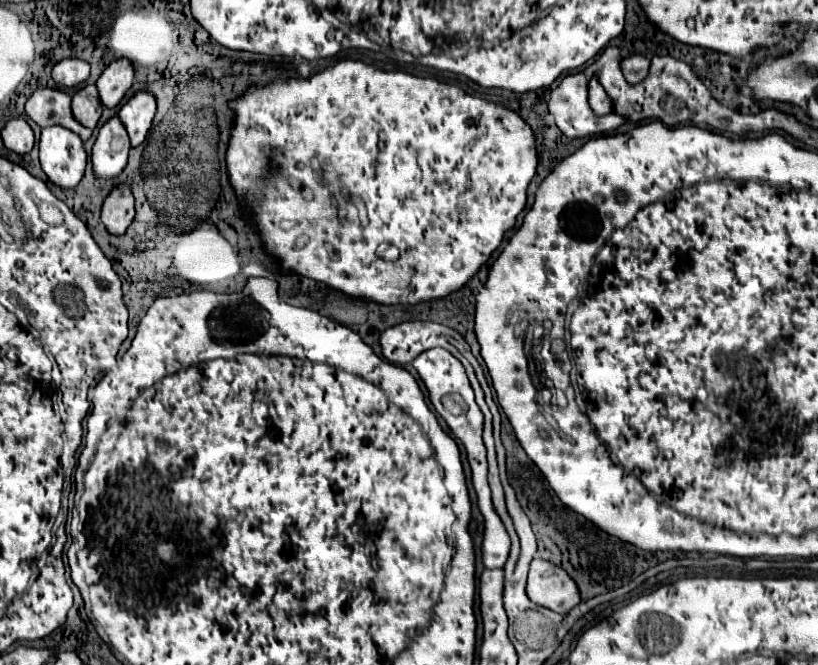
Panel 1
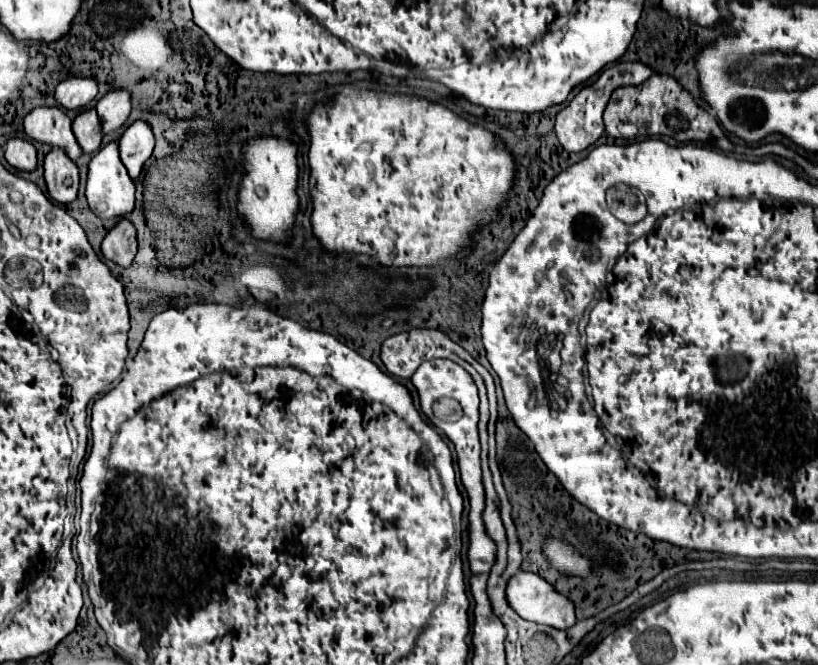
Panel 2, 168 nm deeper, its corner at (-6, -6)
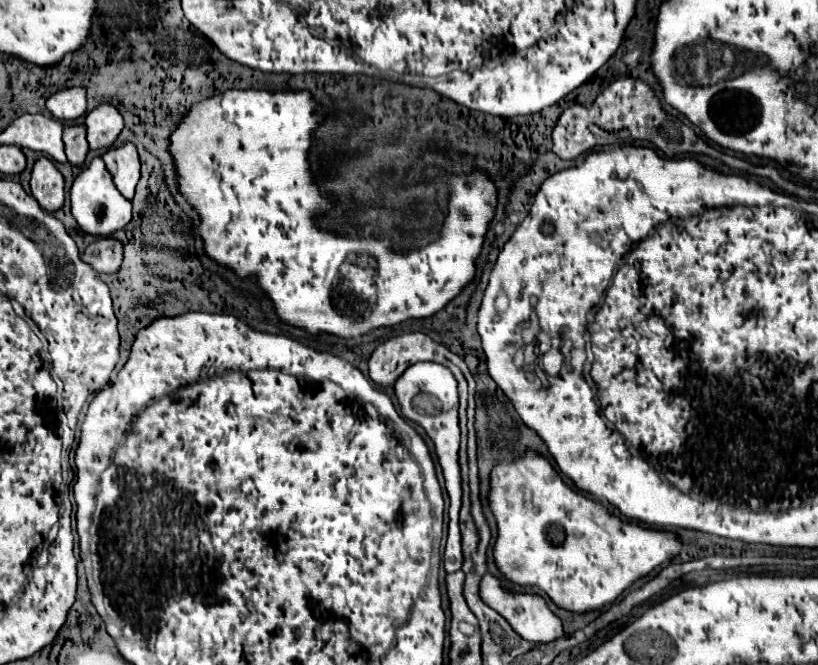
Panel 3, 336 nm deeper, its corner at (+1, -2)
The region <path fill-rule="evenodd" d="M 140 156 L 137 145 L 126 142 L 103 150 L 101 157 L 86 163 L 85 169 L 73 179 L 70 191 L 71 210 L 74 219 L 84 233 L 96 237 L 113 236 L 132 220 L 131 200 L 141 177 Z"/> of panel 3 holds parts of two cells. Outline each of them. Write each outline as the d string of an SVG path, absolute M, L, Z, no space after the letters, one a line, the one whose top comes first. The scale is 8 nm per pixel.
M126 142L117 144L108 150L103 150L101 159L112 176L114 185L124 198L132 200L134 189L141 177L140 156L137 145Z
M94 157L86 163L85 169L73 179L70 191L71 210L74 219L84 233L96 237L113 236L132 220L131 200L124 198L114 185L110 171L101 157Z

